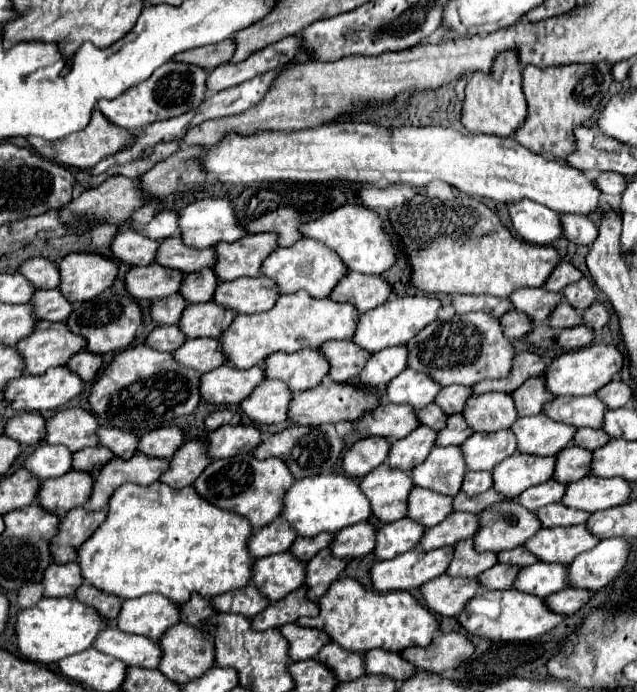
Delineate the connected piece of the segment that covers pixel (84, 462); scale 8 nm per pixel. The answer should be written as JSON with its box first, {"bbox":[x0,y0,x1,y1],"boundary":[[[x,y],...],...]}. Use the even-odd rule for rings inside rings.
{"bbox":[74,445,116,473],"boundary":[[[102,445],[100,447],[86,447],[86,449],[80,449],[74,453],[74,469],[96,473],[114,457],[116,455],[110,453],[108,447],[102,447]]]}

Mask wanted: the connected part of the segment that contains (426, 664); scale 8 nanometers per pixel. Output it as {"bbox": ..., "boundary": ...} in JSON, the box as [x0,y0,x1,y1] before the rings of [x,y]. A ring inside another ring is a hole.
{"bbox":[402,631,474,673],"boundary":[[[458,631],[438,633],[428,647],[410,647],[402,651],[402,655],[418,669],[432,673],[444,673],[446,669],[454,669],[464,663],[472,653],[474,643]]]}

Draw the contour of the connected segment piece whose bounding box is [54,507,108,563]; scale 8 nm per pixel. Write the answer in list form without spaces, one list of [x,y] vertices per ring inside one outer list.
[[[76,507],[68,511],[64,521],[60,523],[60,533],[54,537],[54,559],[58,563],[70,563],[78,557],[78,547],[104,523],[108,509],[102,511],[86,511],[84,507]]]

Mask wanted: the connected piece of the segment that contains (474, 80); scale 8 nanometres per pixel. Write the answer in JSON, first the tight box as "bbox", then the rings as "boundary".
{"bbox":[462,49,526,137],"boundary":[[[516,49],[498,53],[488,73],[474,73],[466,85],[462,123],[470,133],[494,133],[508,137],[526,119],[526,97],[522,93],[522,65]]]}

